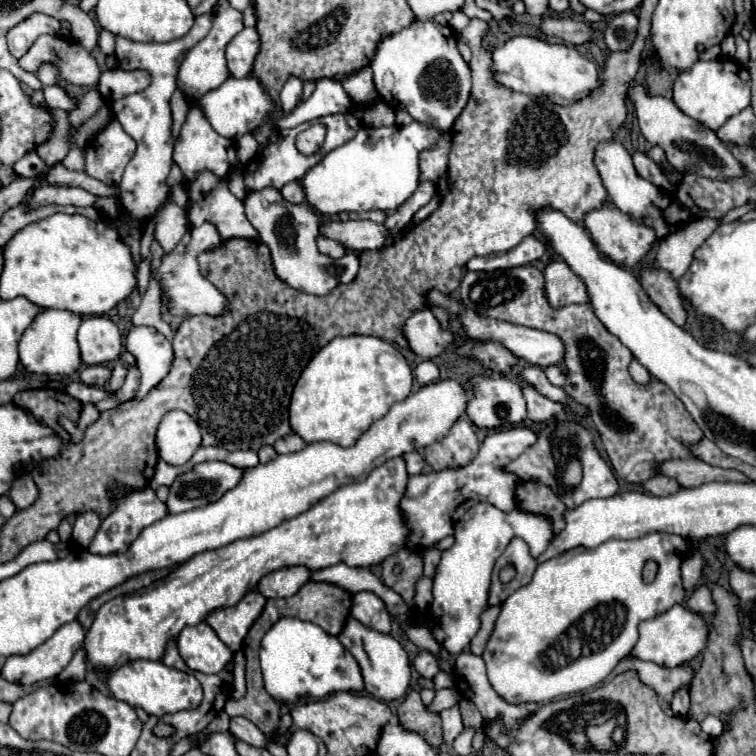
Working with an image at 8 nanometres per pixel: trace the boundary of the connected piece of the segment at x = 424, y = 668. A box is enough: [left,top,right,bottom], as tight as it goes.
[414,651,438,679]

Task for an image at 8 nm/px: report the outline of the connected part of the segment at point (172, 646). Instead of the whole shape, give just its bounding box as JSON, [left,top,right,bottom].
[162,641,190,671]

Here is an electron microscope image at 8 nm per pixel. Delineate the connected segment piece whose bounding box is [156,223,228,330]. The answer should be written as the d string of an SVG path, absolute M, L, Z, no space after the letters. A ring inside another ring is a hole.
M204 223L200 227L190 227L176 245L176 249L168 255L162 255L162 265L158 267L156 275L160 279L162 302L168 302L166 307L172 317L170 326L173 330L177 330L180 323L192 315L222 317L224 313L228 313L228 297L224 297L220 289L216 289L206 277L202 277L198 267L198 255L216 249L220 243L222 237L220 233L216 233L216 227L212 223Z

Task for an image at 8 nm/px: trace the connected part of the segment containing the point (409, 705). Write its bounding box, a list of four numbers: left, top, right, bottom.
[398,689,444,747]

